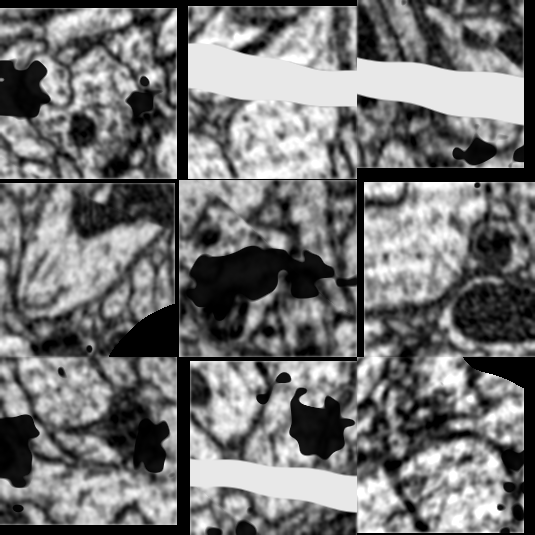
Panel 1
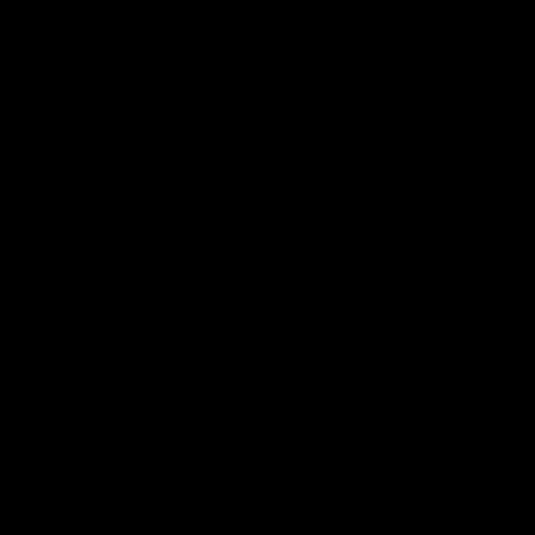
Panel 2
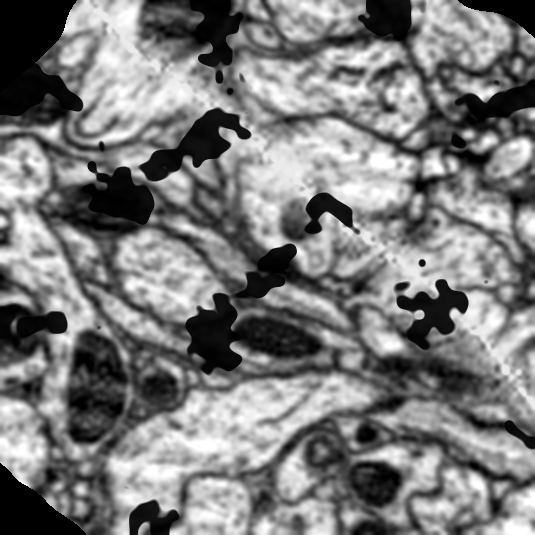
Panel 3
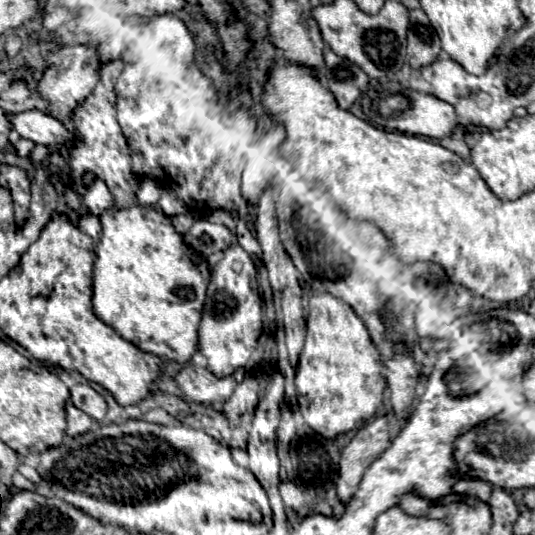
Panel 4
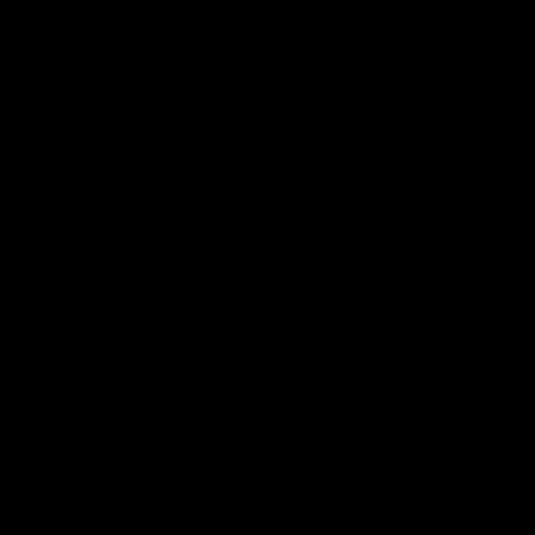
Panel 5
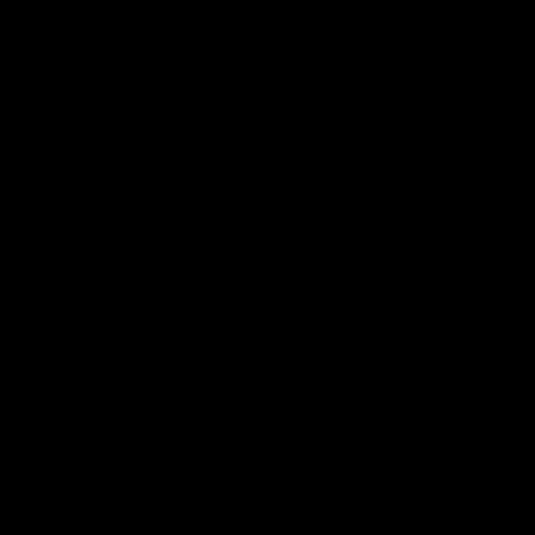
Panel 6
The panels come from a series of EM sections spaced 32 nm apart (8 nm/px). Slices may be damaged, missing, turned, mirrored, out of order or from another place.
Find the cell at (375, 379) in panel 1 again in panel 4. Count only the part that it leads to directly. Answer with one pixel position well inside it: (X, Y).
(36, 126)

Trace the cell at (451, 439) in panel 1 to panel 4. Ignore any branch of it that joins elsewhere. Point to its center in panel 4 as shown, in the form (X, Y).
(43, 300)

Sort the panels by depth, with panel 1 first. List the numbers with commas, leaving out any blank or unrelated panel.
1, 3, 4

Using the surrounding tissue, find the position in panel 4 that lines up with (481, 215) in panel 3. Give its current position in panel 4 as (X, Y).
(107, 125)

